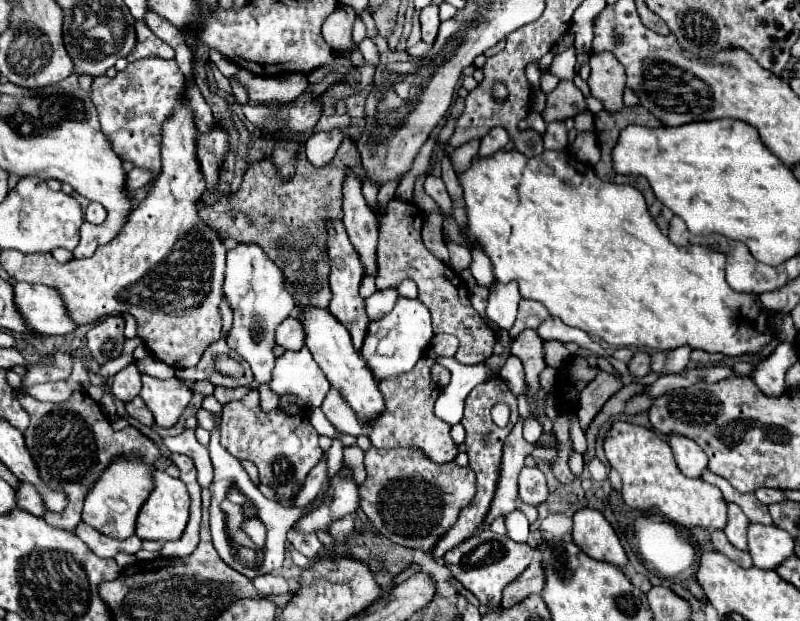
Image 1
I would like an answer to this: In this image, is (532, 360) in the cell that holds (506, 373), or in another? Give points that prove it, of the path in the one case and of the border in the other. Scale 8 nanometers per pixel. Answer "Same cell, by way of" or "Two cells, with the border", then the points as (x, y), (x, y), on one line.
Two cells, with the border (511, 355), (516, 356), (522, 362), (524, 368), (524, 377), (526, 377), (526, 381), (528, 384), (529, 397)

